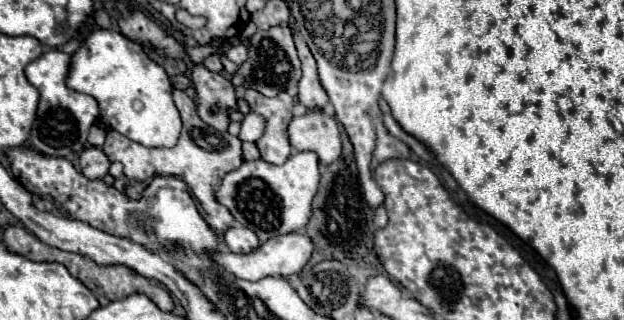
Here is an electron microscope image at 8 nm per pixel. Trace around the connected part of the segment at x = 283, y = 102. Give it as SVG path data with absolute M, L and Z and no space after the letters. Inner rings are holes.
M245 86L237 88L237 96L245 98L251 110L267 120L265 134L261 136L261 140L257 140L261 158L271 164L283 164L293 150L287 134L287 126L293 116L293 98L287 92L279 92L277 96L267 98L261 92Z

